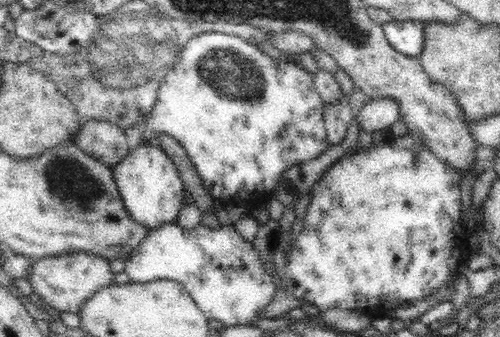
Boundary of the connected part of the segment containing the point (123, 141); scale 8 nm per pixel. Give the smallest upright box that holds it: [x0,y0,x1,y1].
[73,118,129,167]

